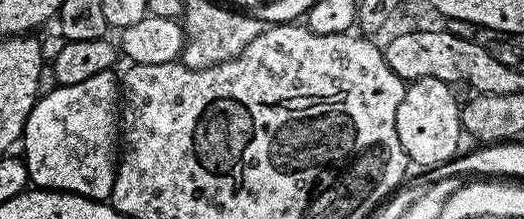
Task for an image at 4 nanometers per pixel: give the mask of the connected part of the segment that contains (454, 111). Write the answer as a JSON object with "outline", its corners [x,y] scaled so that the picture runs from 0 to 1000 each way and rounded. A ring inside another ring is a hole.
{"outline":[[[836,356],[788,365],[771,406],[767,484],[760,484],[760,630],[788,753],[803,749],[811,776],[853,749],[872,708],[882,589],[878,580],[880,479],[870,475],[865,406]]]}

